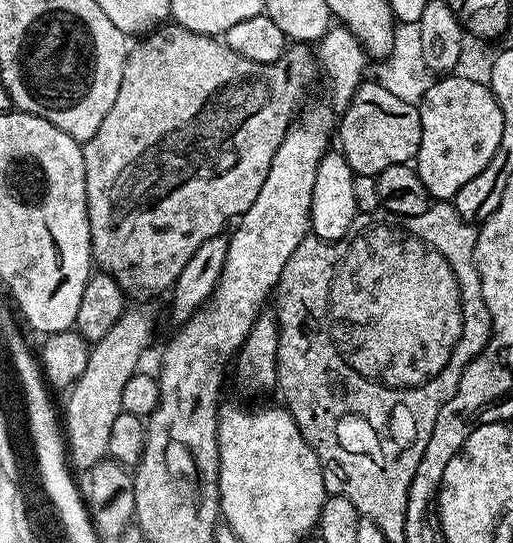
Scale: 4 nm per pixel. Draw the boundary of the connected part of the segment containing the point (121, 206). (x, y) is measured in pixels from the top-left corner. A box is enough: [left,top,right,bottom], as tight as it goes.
[82,25,320,293]

